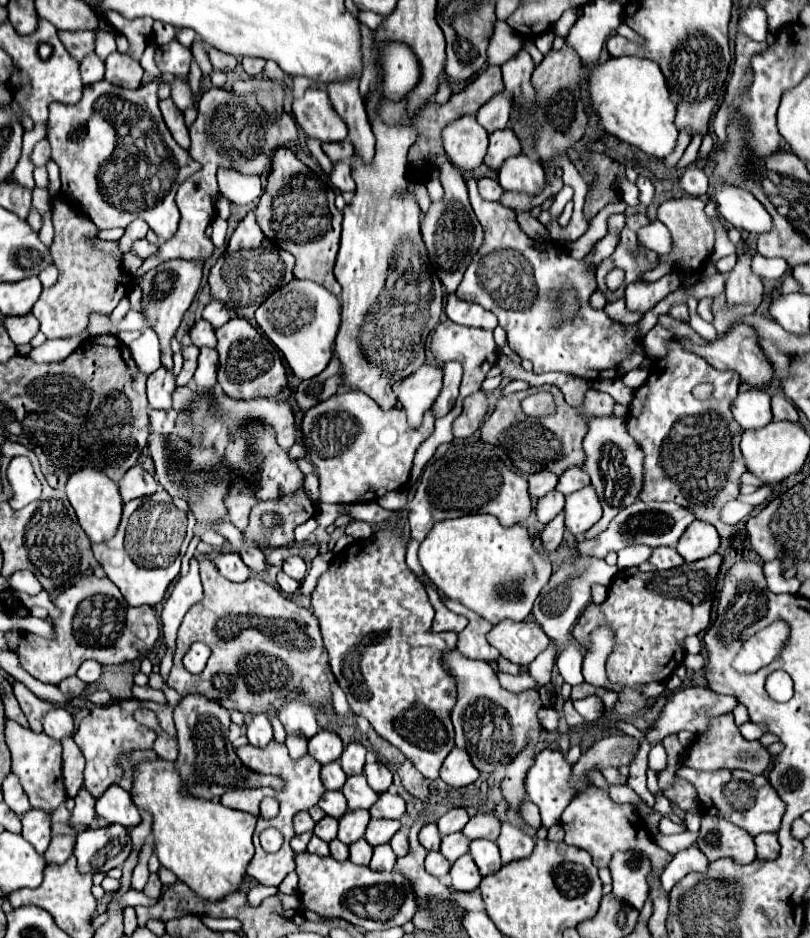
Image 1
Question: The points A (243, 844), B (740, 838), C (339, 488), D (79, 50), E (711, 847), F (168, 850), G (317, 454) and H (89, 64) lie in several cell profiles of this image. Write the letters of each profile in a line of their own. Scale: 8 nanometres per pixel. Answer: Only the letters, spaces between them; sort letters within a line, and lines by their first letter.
A F
B E
C G
D
H

